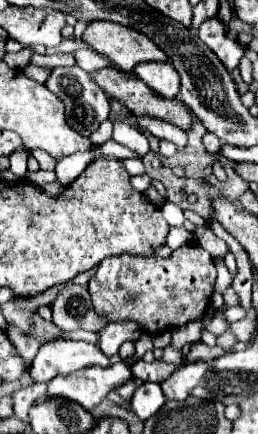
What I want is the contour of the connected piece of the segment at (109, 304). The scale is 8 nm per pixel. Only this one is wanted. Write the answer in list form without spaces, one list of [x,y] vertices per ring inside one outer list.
[[[186,243],[180,249],[176,249],[170,257],[146,257],[146,255],[114,255],[106,257],[98,267],[96,273],[88,281],[88,291],[92,297],[94,311],[104,317],[108,323],[114,321],[136,321],[142,325],[142,329],[150,335],[164,333],[168,329],[176,329],[180,325],[186,325],[206,311],[210,307],[210,297],[216,283],[216,267],[208,251],[204,251],[198,243]]]

